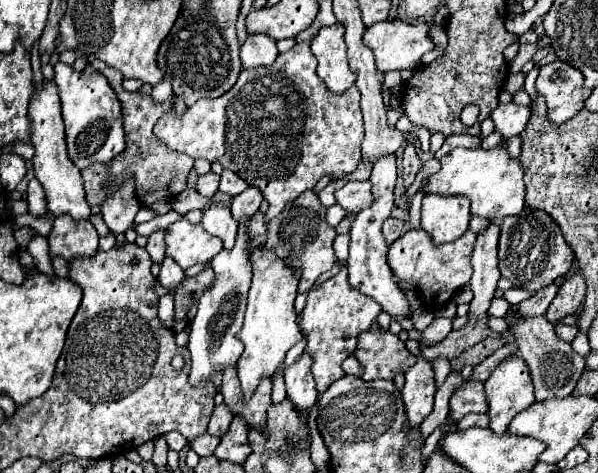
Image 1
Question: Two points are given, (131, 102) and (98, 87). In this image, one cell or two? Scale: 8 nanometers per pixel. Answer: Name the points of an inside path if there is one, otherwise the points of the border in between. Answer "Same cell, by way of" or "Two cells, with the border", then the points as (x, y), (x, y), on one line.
Two cells, with the border (86, 169), (95, 164), (111, 161), (126, 148), (120, 100), (106, 77), (97, 71)

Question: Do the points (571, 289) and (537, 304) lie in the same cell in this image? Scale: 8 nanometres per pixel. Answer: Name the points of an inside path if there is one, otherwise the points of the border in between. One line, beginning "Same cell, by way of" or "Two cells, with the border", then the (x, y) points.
Two cells, with the border (546, 316), (546, 311), (548, 310), (550, 303), (554, 300), (554, 297), (558, 292), (559, 286)

